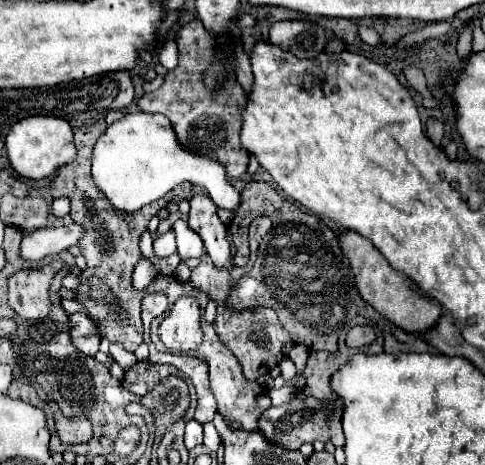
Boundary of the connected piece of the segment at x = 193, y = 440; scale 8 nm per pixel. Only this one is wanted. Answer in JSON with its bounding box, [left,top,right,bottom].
[185,419,203,449]

